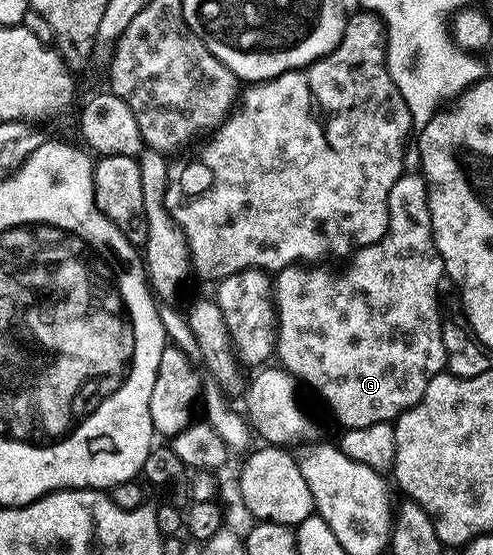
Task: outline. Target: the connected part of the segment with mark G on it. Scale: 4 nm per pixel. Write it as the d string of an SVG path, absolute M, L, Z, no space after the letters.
M404 174L389 193L389 226L387 232L376 244L365 244L358 249L359 253L351 260L351 265L340 276L327 276L316 284L306 284L303 281L302 267L292 266L281 268L274 273L274 297L277 313L277 339L275 351L277 360L286 368L292 376L303 380L327 403L327 408L343 423L344 429L360 428L361 426L373 426L377 422L393 422L405 410L409 410L425 394L425 386L447 367L447 355L445 354L445 342L443 341L444 317L439 316L439 283L444 283L443 259L435 245L433 230L431 229L431 215L429 214L429 202L427 201L427 181L422 175Z

